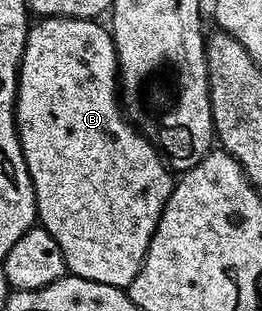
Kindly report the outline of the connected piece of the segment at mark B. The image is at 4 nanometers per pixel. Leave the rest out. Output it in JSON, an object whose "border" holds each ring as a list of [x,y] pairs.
{"border":[[[46,16],[32,25],[25,39],[25,49],[21,59],[21,69],[17,75],[17,137],[23,150],[23,158],[27,162],[29,177],[33,183],[33,193],[37,203],[37,219],[40,227],[45,228],[59,242],[59,250],[63,250],[66,269],[79,278],[87,278],[91,282],[103,282],[107,286],[128,289],[129,284],[139,274],[142,262],[145,261],[147,246],[155,234],[155,226],[165,208],[167,198],[175,183],[174,173],[160,152],[153,147],[148,138],[141,135],[129,123],[122,105],[119,103],[119,69],[117,51],[113,45],[113,33],[96,19],[80,20],[74,16]]]}

